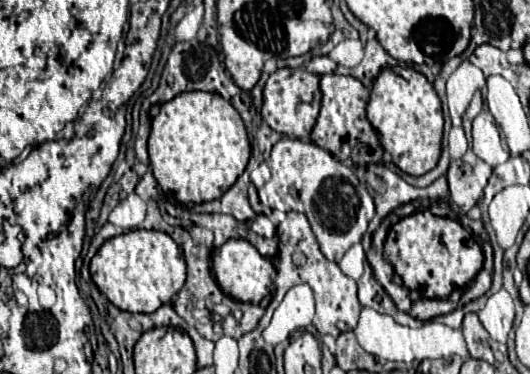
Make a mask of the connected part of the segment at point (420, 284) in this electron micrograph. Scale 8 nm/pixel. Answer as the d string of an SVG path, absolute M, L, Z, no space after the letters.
M429 209L417 211L413 215L401 219L397 225L393 225L389 229L387 239L385 239L385 257L391 261L397 275L403 279L403 285L411 291L417 291L421 297L427 297L427 299L449 297L455 289L465 287L469 281L473 281L473 277L479 273L479 269L483 265L481 247L473 241L471 233L467 229L463 229L457 219L437 217Z

